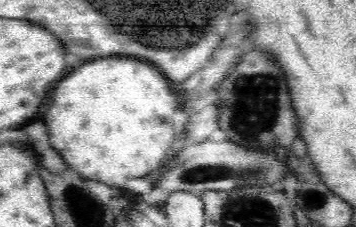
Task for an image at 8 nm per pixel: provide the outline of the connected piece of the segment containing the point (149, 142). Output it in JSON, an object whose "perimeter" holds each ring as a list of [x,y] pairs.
{"perimeter":[[[133,58],[91,60],[73,70],[55,86],[51,108],[43,116],[49,142],[59,152],[63,162],[81,178],[101,182],[112,189],[112,195],[118,194],[125,189],[127,180],[145,177],[172,155],[174,121],[181,111],[176,89],[159,74],[159,70],[145,62]]]}

